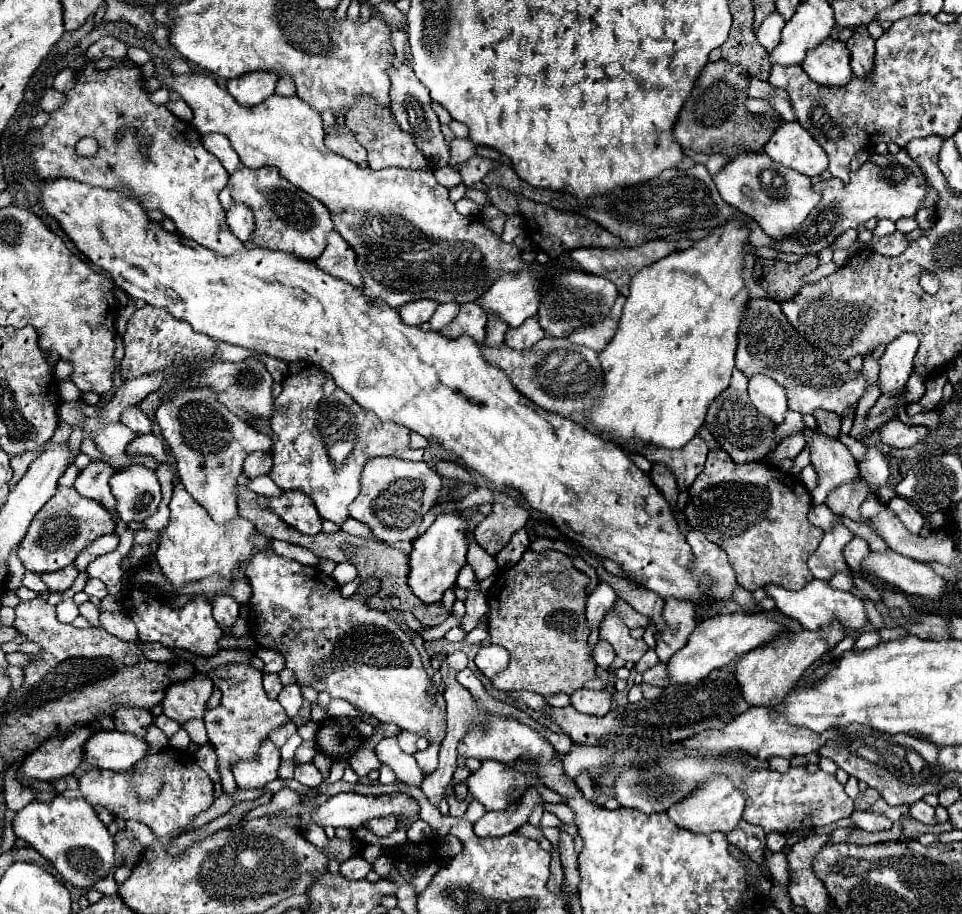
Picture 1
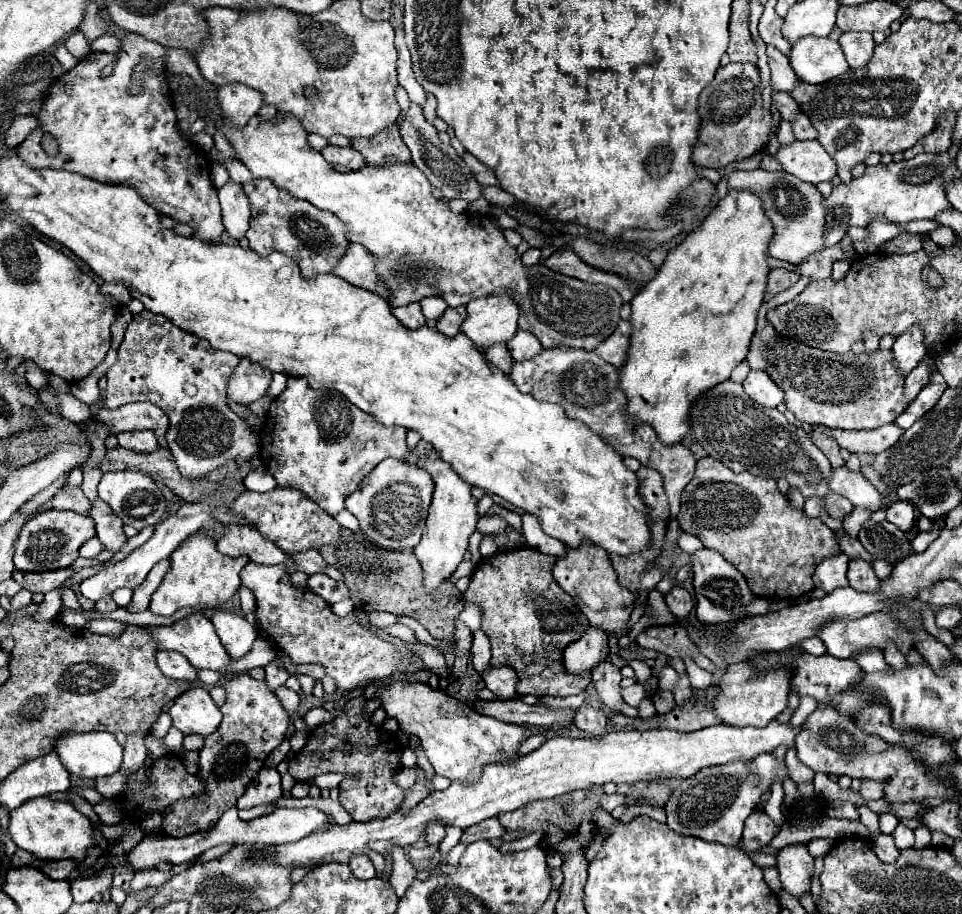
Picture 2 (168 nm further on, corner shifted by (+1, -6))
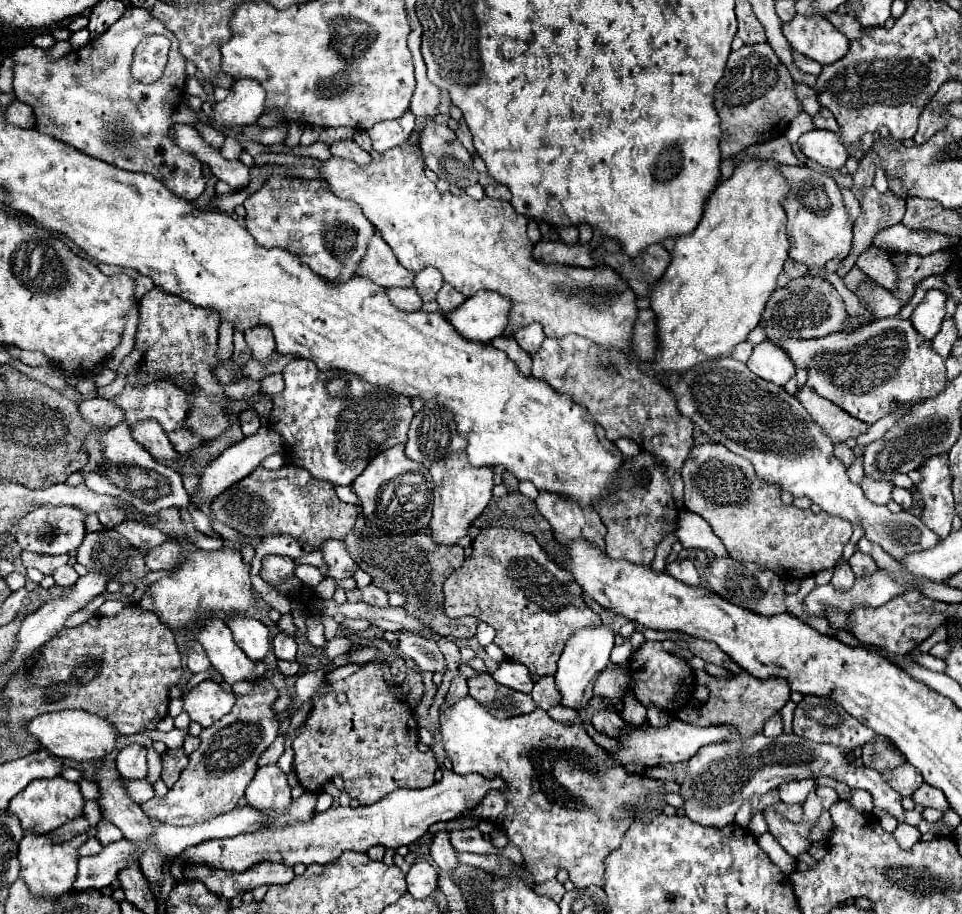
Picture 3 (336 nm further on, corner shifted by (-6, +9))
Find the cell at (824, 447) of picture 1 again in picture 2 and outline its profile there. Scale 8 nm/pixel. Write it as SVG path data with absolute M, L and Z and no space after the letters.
M846 466L834 468L830 490L846 496L856 508L866 508L870 512L886 508L886 498L864 478L864 474L850 472Z

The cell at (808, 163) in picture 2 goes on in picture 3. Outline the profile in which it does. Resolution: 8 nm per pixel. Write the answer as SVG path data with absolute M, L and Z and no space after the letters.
M813 129L803 133L797 143L809 161L815 161L827 169L841 169L847 161L847 151L833 131Z

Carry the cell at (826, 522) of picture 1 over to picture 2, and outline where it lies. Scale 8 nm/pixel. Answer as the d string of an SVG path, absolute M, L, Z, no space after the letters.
M838 534L838 542L840 542L842 552L844 552L848 558L852 558L852 560L862 558L862 560L868 560L868 562L874 560L874 558L866 552L866 548L864 548L858 540L854 540L854 538L848 538L846 534Z

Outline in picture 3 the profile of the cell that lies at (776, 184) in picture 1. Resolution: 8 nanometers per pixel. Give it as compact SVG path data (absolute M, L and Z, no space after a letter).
M779 165L779 173L789 181L789 195L783 201L783 209L787 211L787 235L789 235L789 257L805 263L825 267L831 259L845 259L851 251L853 241L853 221L849 219L839 187L835 189L833 177L809 169L807 165L791 167Z

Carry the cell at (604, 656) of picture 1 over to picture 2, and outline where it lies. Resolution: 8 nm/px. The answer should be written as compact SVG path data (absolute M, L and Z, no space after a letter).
M602 660L594 670L592 670L592 684L602 700L604 706L608 706L614 712L622 710L622 694L620 694L620 668L610 664L608 660Z

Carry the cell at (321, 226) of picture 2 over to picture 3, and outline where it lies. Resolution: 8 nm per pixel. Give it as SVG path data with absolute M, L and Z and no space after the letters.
M273 175L267 179L267 183L259 191L255 191L245 199L243 207L247 211L245 225L259 245L283 247L287 251L293 251L301 255L301 261L309 265L313 273L331 281L347 281L351 275L355 275L355 265L363 259L367 241L375 233L375 227L363 217L359 205L355 205L353 201L343 201L335 197L327 189L327 185L323 185L321 179L297 179L297 177Z

